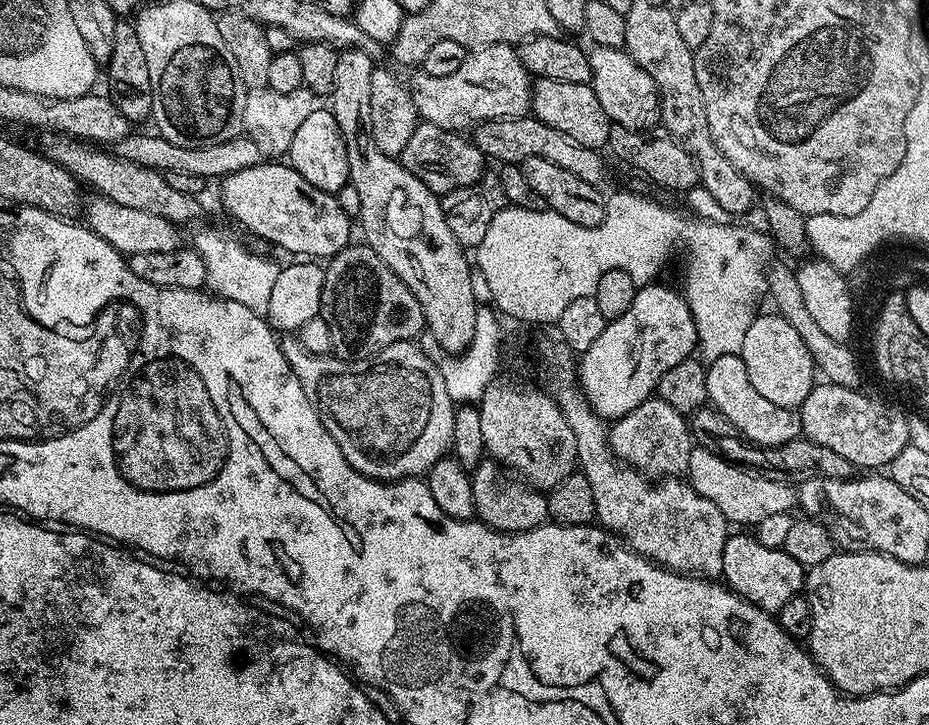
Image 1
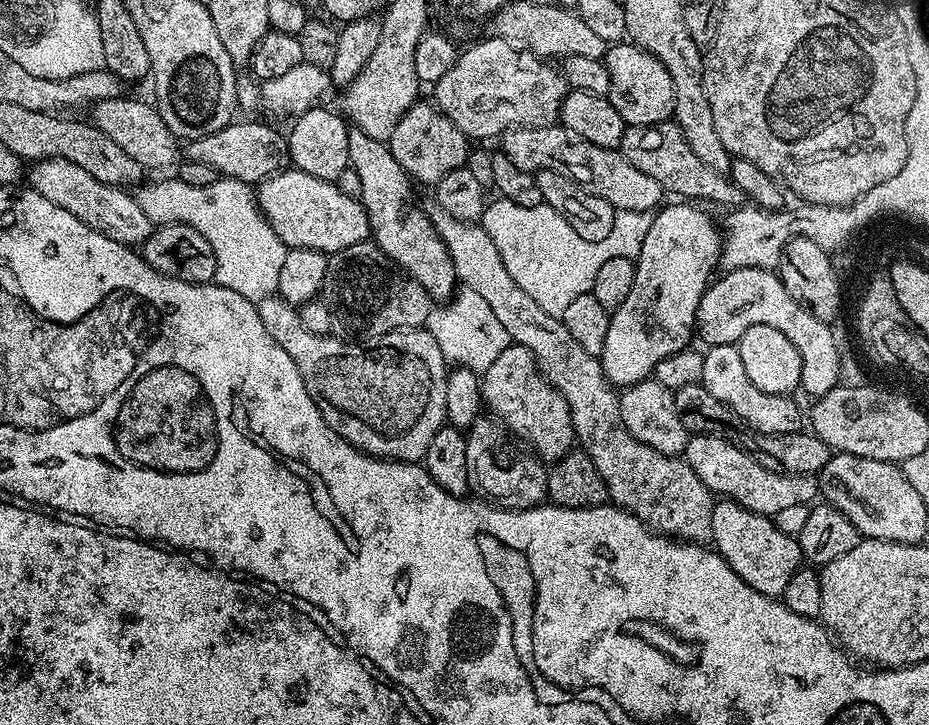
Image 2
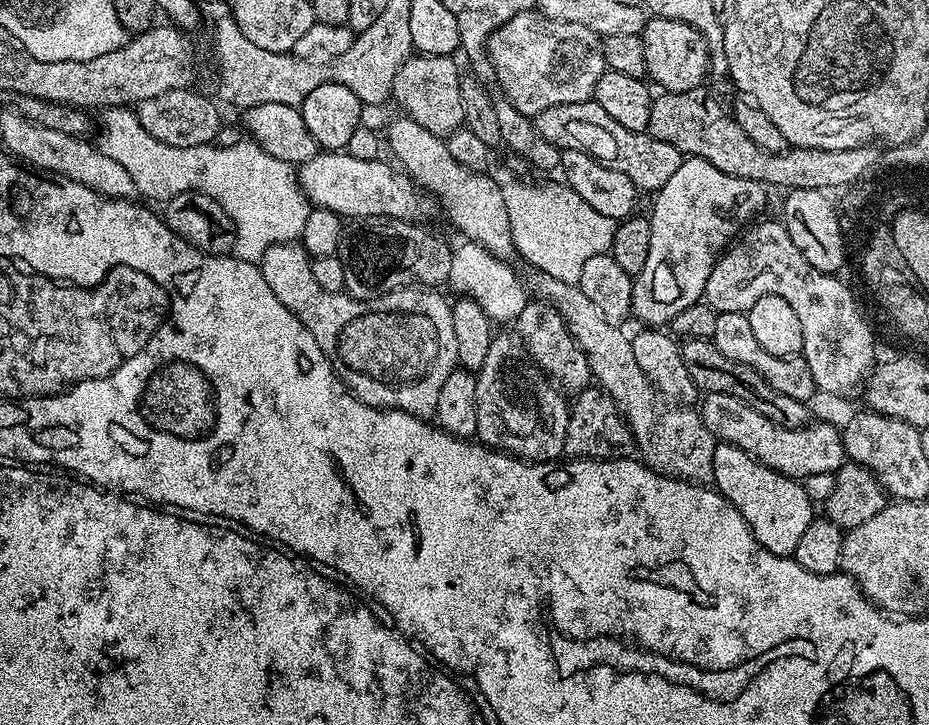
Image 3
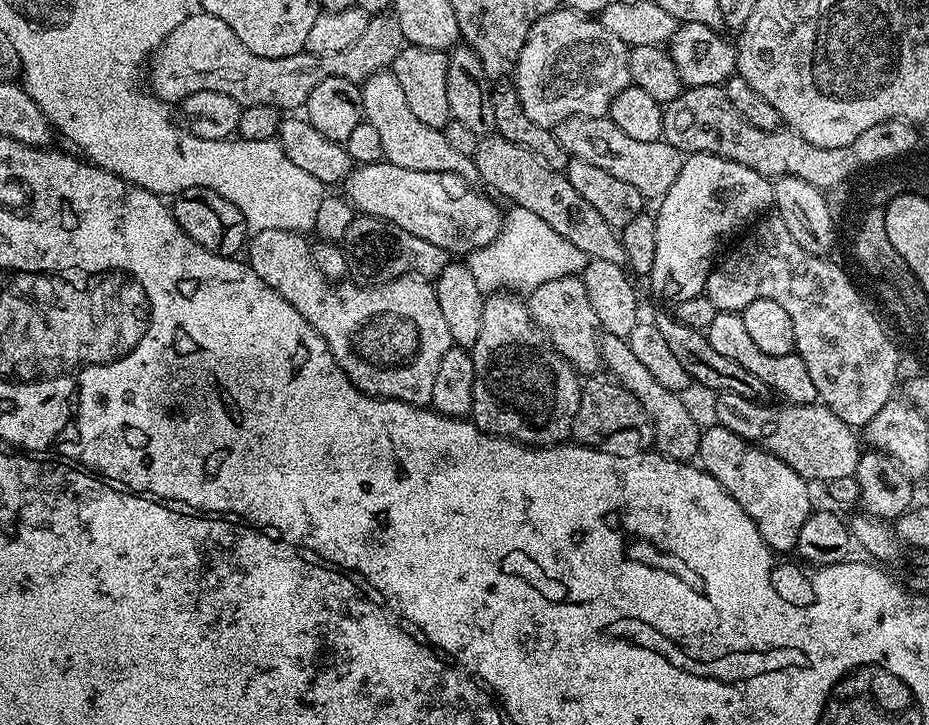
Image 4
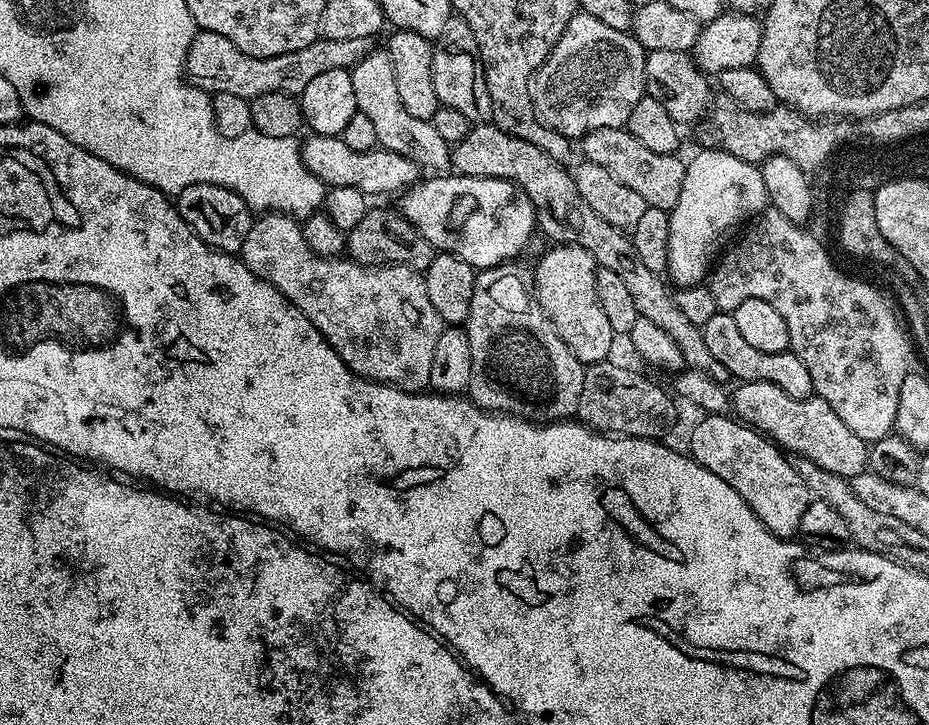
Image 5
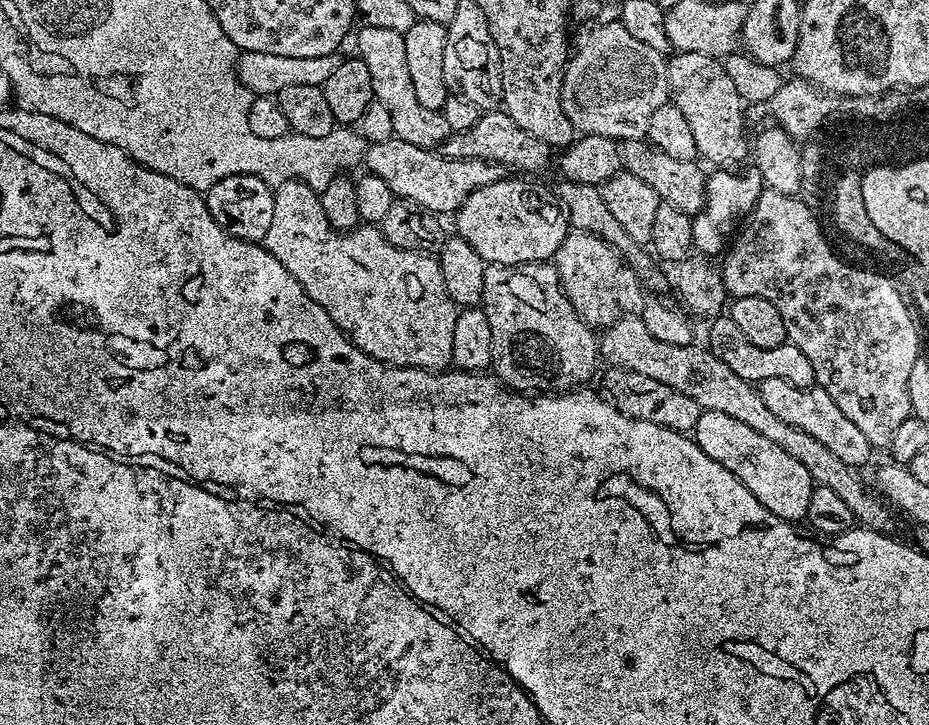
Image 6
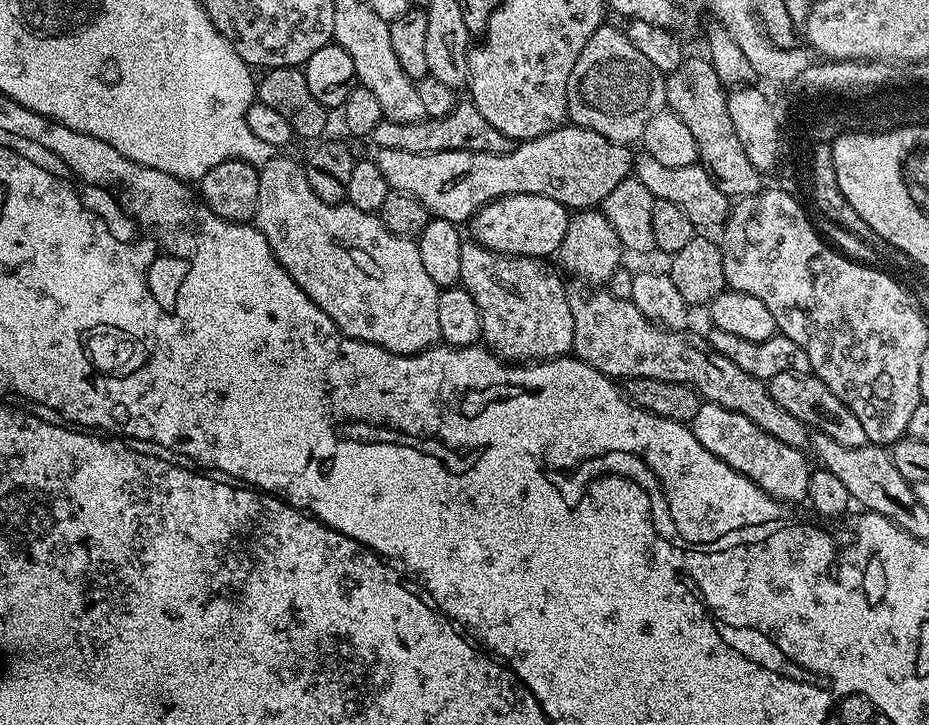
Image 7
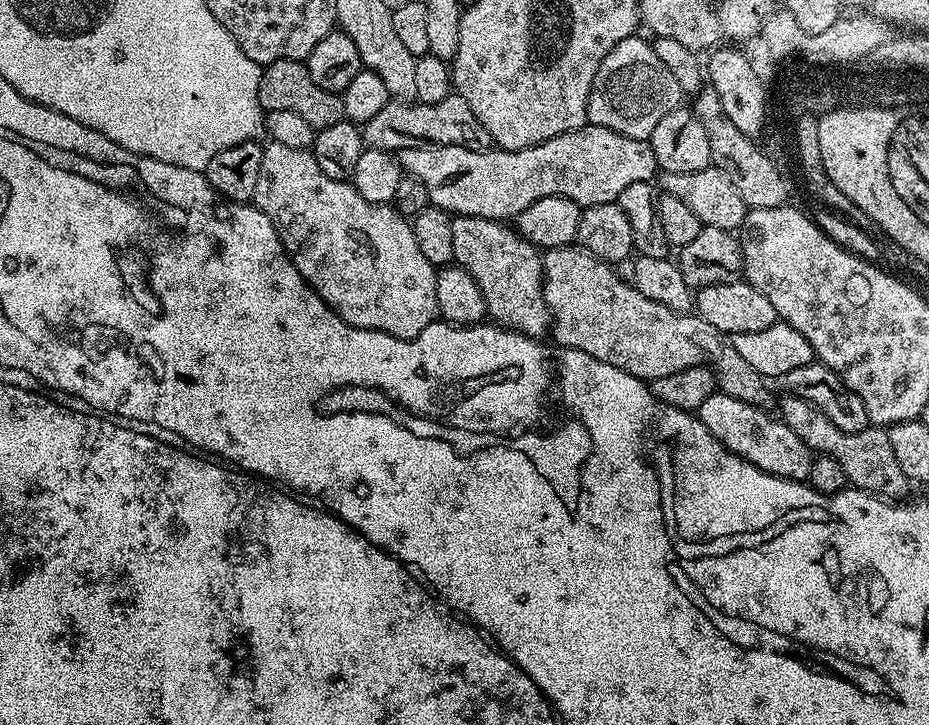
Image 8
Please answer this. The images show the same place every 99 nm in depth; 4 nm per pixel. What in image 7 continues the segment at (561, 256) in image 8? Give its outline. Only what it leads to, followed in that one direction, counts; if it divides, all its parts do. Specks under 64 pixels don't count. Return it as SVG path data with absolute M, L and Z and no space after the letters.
M580 286L577 292L573 291L568 298L568 311L570 313L570 323L574 342L572 343L572 352L575 359L584 360L594 370L613 378L658 378L662 382L682 382L690 386L700 396L701 401L717 404L726 410L734 410L738 414L746 414L754 426L766 430L778 442L786 442L786 446L794 446L801 450L807 449L810 444L810 429L790 410L782 410L778 402L770 394L765 381L754 378L754 374L746 374L746 370L741 370L730 358L722 358L713 348L702 346L696 340L688 340L687 331L676 331L674 329L664 328L656 323L646 314L638 310L638 306L632 304L632 301L623 296L615 296L608 290L593 290L588 286Z

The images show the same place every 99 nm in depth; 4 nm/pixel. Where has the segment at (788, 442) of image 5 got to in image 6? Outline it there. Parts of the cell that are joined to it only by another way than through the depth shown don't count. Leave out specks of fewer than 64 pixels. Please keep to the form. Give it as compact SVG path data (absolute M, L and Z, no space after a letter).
M762 380L762 394L755 394L755 396L761 407L774 414L774 418L797 428L802 434L808 434L810 438L814 438L814 442L820 442L841 464L864 466L871 461L868 459L874 452L874 445L841 414L825 392L799 384L787 384L785 380Z

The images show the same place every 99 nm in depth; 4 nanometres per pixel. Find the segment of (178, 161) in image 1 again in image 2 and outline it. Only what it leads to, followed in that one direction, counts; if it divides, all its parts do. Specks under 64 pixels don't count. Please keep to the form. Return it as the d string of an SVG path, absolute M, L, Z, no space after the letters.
M244 120L241 124L233 122L214 134L187 141L182 152L188 160L214 167L221 177L241 180L251 186L259 185L261 180L269 176L275 176L290 160L285 133L280 133L268 124L259 124L256 120Z

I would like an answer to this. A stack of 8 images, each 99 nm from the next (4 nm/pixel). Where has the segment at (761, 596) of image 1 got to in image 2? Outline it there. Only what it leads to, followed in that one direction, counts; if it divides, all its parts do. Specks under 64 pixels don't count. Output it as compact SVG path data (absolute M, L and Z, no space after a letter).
M727 498L717 499L712 505L710 540L742 582L767 596L783 597L786 582L802 566L800 541L795 535L782 531L775 519L746 510Z

